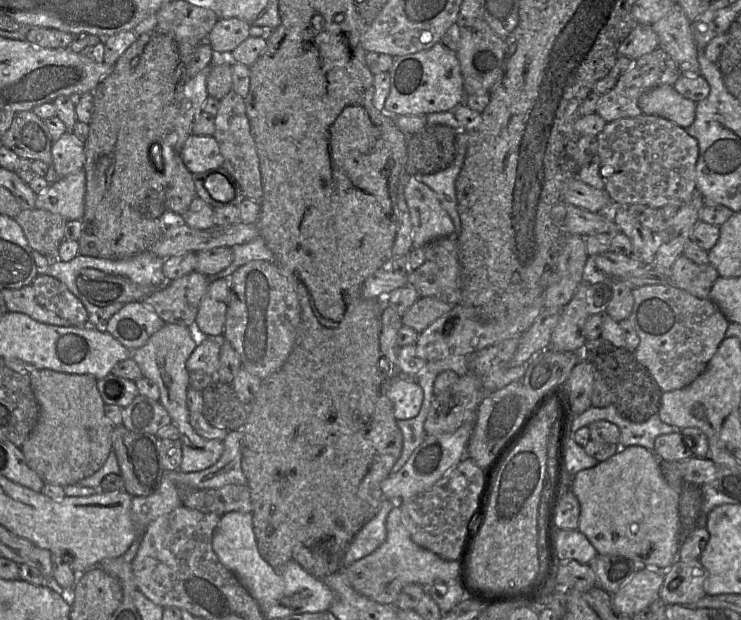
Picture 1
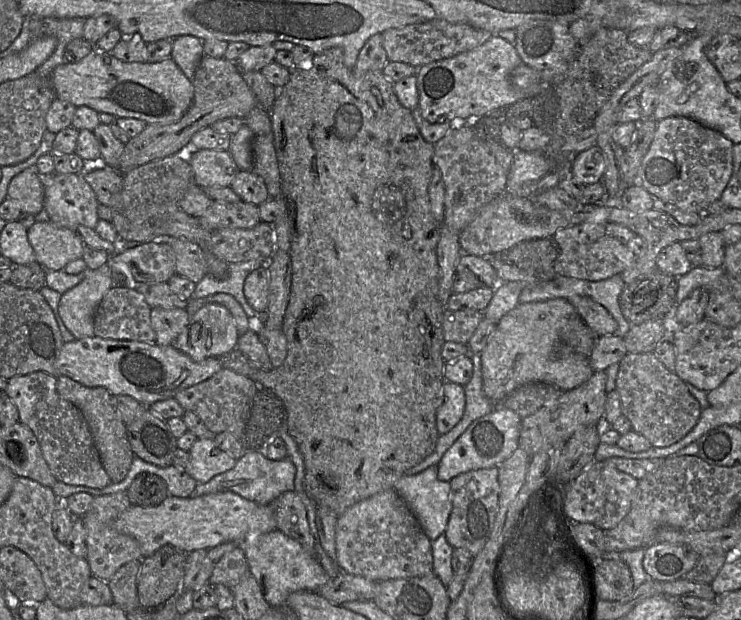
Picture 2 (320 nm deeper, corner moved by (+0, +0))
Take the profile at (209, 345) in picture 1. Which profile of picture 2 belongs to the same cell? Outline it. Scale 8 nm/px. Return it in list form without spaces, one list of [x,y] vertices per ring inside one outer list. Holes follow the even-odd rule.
[[[96,336],[64,343],[55,366],[58,375],[67,376],[86,387],[105,388],[113,395],[129,395],[144,406],[174,398],[177,392],[205,381],[223,369],[218,358],[195,362],[173,345]]]

